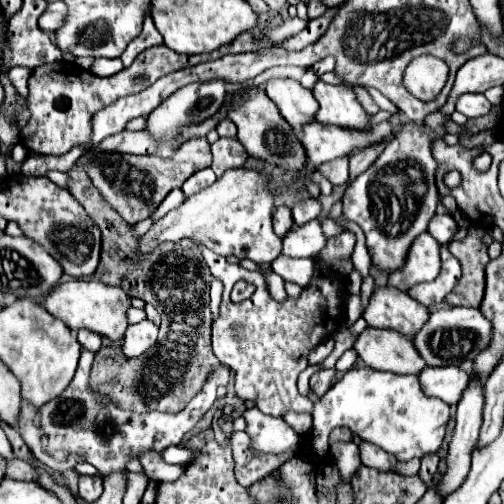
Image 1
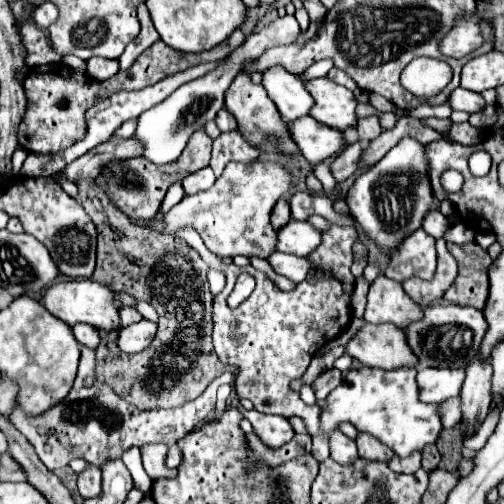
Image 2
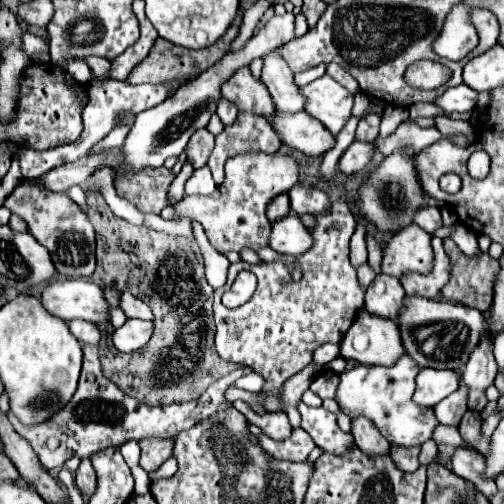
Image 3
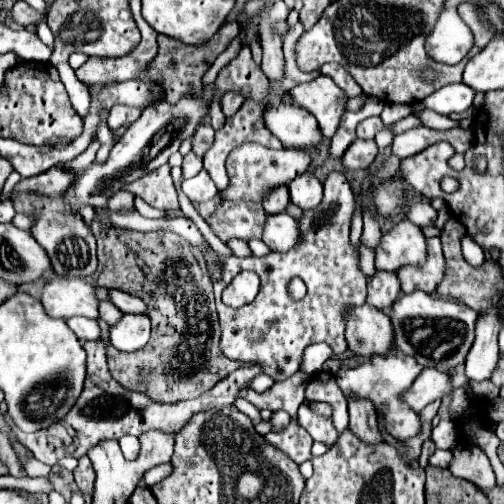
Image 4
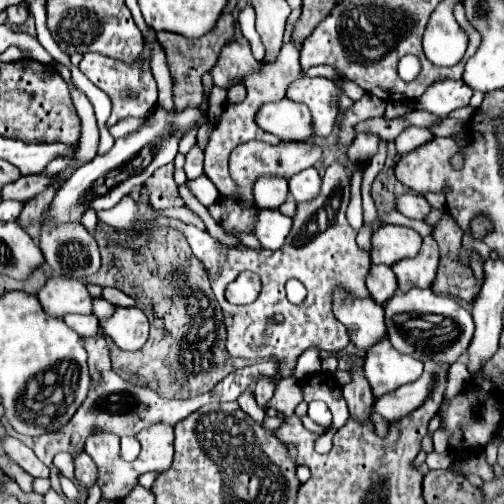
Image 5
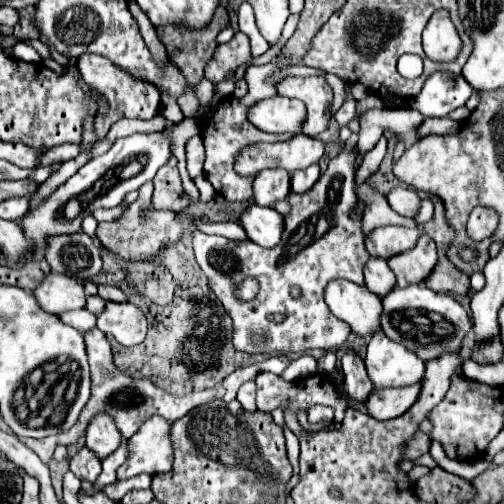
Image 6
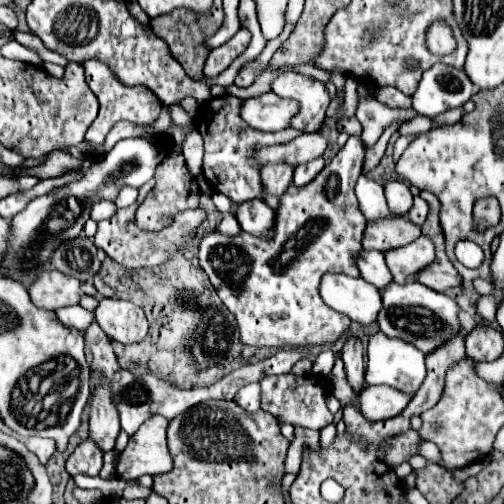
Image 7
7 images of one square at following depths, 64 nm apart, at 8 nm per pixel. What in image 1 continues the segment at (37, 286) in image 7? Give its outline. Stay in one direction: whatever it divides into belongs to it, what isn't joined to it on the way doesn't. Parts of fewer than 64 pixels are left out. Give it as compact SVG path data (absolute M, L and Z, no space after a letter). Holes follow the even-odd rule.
M70 280L64 284L58 284L44 302L44 308L58 320L62 320L70 330L82 330L88 328L100 336L106 336L110 340L122 340L124 332L128 328L128 308L130 294L122 290L120 286L108 286L98 280Z

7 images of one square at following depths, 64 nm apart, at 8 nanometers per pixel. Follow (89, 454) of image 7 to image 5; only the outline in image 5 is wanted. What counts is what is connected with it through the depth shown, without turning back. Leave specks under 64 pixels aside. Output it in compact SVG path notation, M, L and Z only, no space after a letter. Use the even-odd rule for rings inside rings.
M82 452L80 456L76 456L76 482L82 486L82 488L90 488L96 478L98 478L98 472L96 472L96 464L92 464L90 456L86 452Z

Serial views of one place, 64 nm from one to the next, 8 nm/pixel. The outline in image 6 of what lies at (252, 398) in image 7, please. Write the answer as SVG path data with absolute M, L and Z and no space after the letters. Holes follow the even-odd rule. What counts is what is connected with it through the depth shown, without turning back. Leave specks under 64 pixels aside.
M254 382L244 384L237 393L236 399L246 412L256 412L256 384Z

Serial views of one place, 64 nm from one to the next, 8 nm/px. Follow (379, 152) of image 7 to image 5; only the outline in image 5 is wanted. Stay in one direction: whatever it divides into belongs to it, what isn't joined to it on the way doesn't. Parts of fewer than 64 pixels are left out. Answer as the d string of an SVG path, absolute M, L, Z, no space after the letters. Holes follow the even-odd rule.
M356 172L352 176L352 200L348 206L348 222L350 226L358 232L362 226L362 200L360 200L360 182L362 182L362 172Z

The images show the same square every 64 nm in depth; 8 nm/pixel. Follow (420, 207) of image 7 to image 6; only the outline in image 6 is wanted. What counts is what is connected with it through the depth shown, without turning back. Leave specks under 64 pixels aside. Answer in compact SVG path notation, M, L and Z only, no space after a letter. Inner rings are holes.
M424 200L424 202L422 202L422 208L420 208L418 216L416 216L415 220L418 224L423 225L432 219L433 214L434 204L432 204L430 200Z

